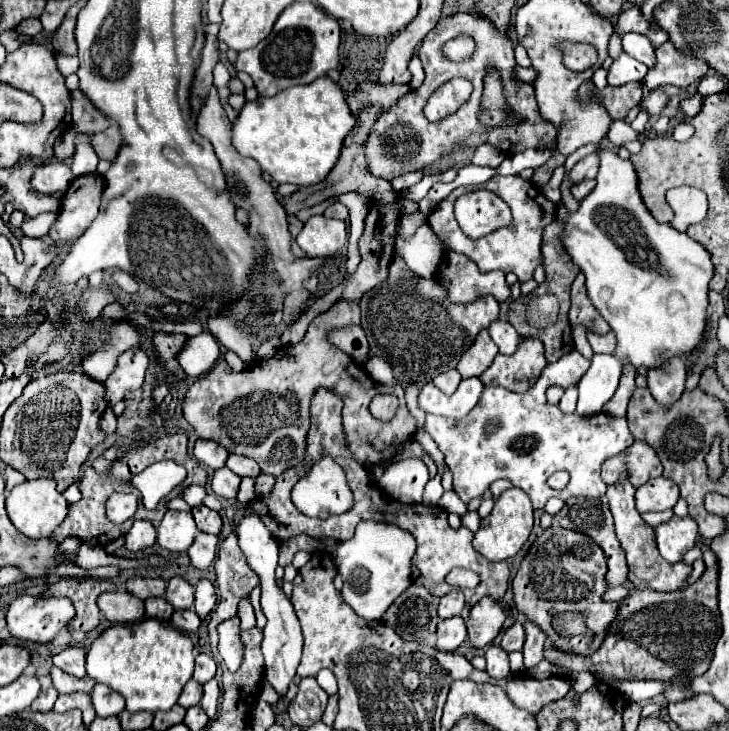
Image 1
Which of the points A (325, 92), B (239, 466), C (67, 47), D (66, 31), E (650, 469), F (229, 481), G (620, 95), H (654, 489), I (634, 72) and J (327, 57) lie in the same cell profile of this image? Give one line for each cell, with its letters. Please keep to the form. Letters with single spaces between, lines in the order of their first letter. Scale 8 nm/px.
A
B
C D
E
F
G
H
I
J

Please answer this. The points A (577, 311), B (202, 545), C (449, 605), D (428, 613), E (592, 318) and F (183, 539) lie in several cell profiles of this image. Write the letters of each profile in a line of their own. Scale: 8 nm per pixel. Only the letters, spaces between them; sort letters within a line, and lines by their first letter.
A E
B
C
D
F

